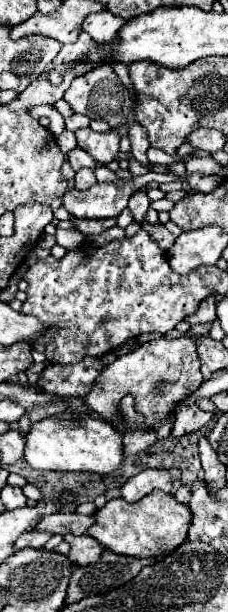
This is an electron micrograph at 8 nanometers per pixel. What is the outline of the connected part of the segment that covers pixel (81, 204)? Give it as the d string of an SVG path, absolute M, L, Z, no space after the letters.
M146 173L140 177L130 179L130 187L114 187L114 183L96 183L90 189L78 191L70 189L66 191L62 199L62 207L78 217L78 219L108 219L108 217L118 217L122 209L126 207L130 195L136 191L136 187L142 187L150 181L158 183L170 183L178 181L180 177L174 173Z

